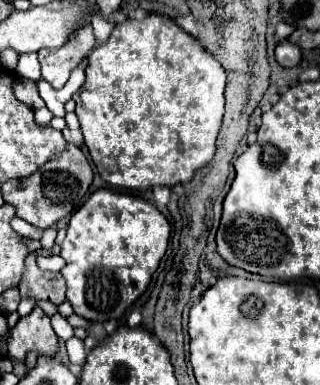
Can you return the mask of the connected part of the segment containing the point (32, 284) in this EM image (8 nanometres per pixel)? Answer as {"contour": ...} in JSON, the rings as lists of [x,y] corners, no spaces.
{"contour":[[[26,259],[24,261],[24,277],[18,285],[22,297],[32,297],[32,299],[48,299],[56,305],[66,301],[66,283],[60,273],[50,273],[42,271],[36,265],[36,259]]]}

